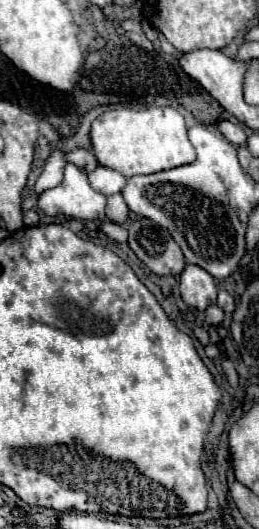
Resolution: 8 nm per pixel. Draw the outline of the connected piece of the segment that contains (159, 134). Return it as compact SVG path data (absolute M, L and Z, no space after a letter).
M117 105L93 120L89 138L97 164L117 170L125 178L177 168L195 158L185 120L177 109L169 106L136 110L128 105Z

